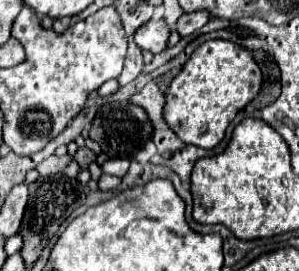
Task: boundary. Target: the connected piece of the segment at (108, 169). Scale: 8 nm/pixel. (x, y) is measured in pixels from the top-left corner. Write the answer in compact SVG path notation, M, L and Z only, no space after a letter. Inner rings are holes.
M111 158L103 164L103 172L105 174L113 174L113 176L123 176L129 168L129 160L127 158Z

